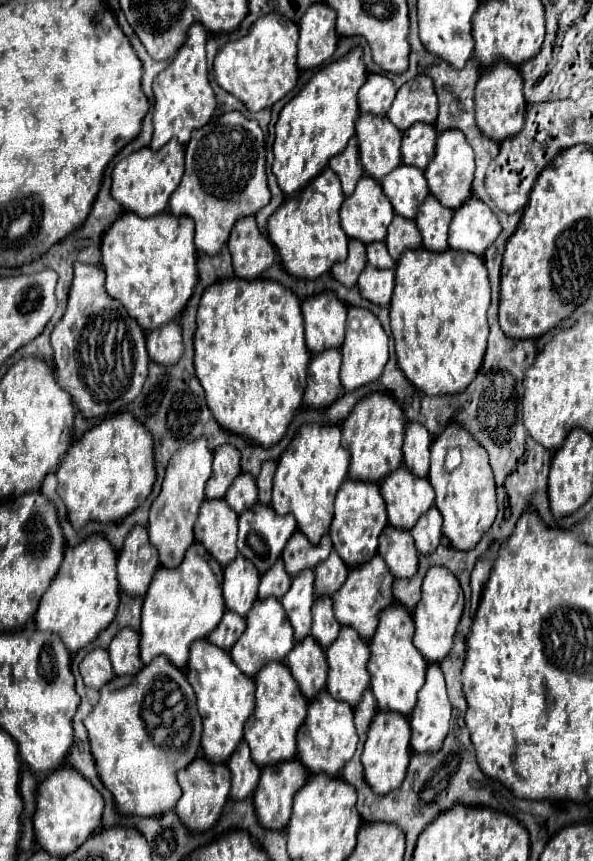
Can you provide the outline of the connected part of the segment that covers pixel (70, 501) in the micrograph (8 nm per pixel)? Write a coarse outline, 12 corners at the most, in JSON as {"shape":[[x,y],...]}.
{"shape":[[119,413],[57,467],[69,521],[119,523],[155,485],[153,437]]}

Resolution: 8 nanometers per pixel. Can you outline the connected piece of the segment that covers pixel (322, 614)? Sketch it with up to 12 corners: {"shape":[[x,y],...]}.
{"shape":[[331,597],[313,605],[311,635],[327,649],[341,625],[333,615]]}

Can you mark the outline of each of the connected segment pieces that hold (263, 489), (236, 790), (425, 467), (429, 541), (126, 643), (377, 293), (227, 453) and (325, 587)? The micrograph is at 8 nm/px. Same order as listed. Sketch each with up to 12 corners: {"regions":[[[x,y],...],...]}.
{"regions":[[[265,461],[257,477],[259,503],[271,503],[277,461]],[[241,741],[229,759],[231,799],[241,801],[257,789],[261,769]],[[407,423],[403,465],[417,477],[429,473],[431,435]],[[431,507],[411,529],[419,553],[433,553],[443,517]],[[123,627],[109,645],[115,675],[135,675],[139,633]],[[371,265],[359,275],[363,299],[387,307],[393,293],[393,269]],[[233,445],[213,451],[213,475],[205,499],[223,499],[241,473]],[[335,551],[315,567],[315,595],[333,595],[349,567]]]}

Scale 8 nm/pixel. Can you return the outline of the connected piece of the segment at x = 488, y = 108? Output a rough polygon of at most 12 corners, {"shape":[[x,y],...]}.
{"shape":[[499,61],[481,73],[475,113],[497,143],[525,125],[523,79]]}

